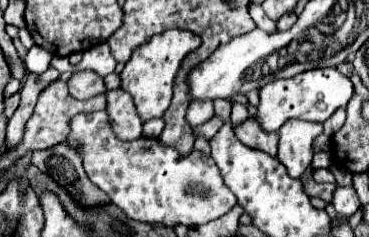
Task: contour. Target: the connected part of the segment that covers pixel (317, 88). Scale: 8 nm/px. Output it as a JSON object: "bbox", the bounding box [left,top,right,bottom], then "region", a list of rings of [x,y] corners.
{"bbox":[255,68,353,132],"region":[[[317,68],[287,80],[273,80],[261,88],[259,96],[259,112],[255,118],[263,130],[277,132],[289,118],[325,122],[339,106],[347,106],[347,102],[353,98],[353,84],[337,68]]]}

